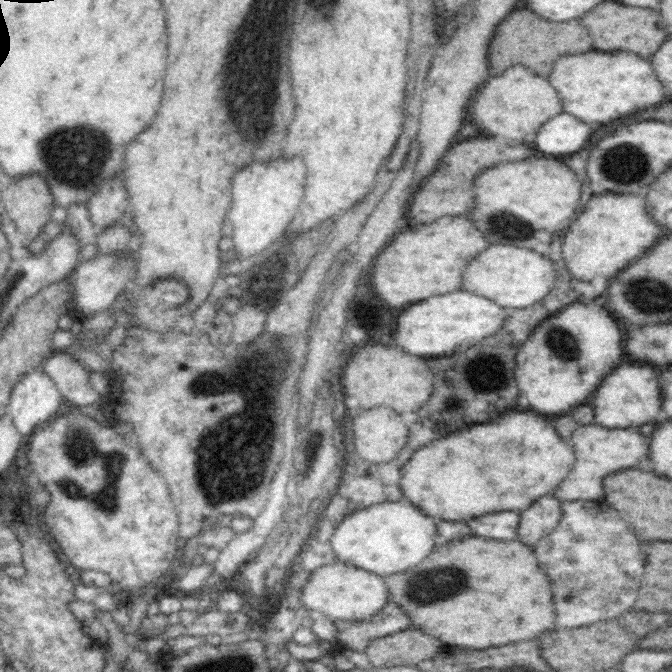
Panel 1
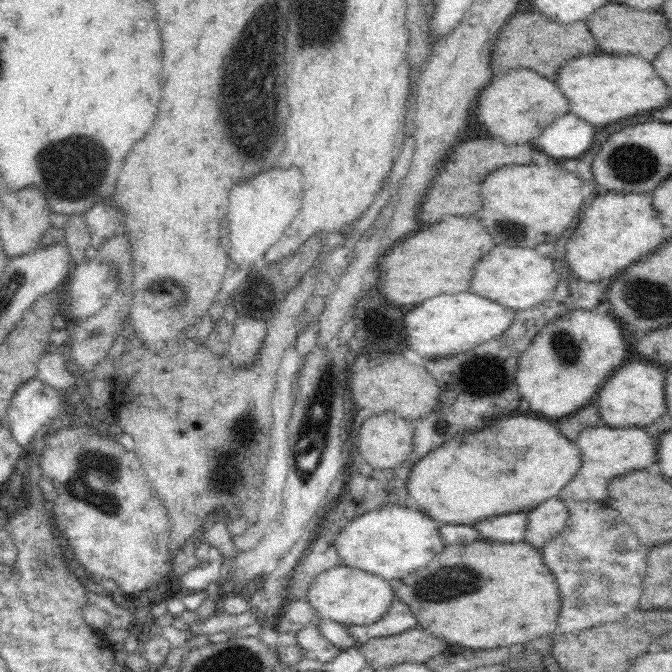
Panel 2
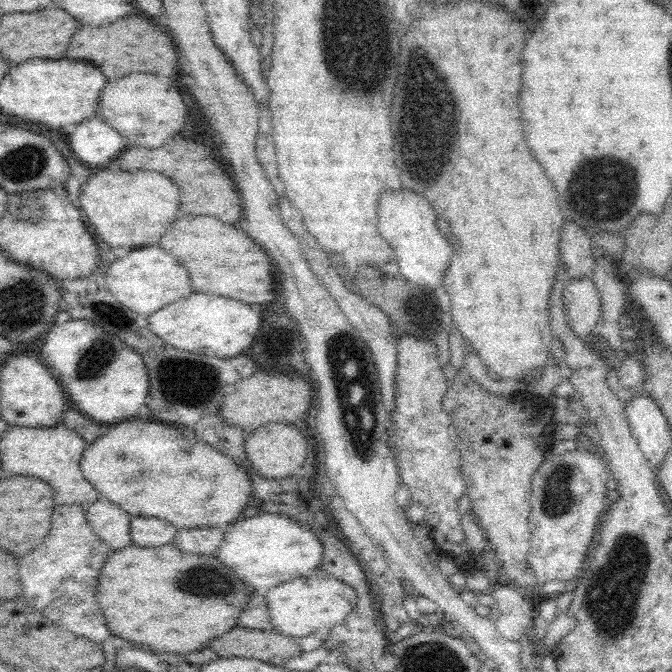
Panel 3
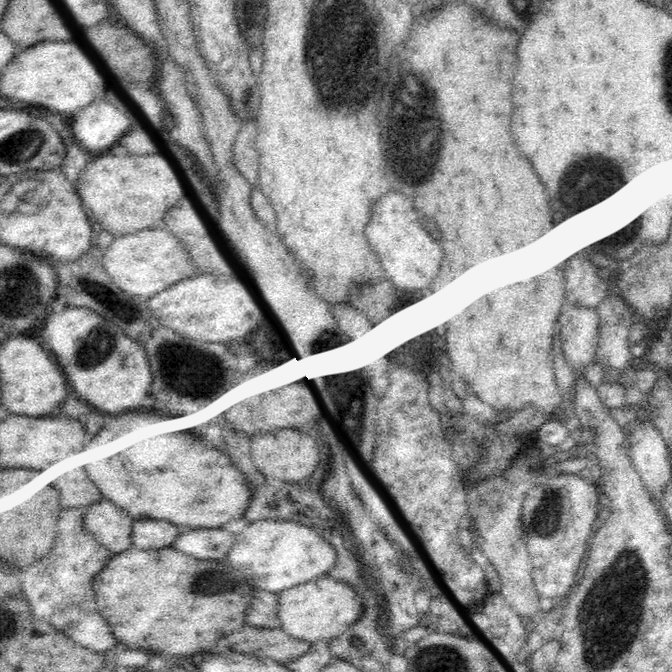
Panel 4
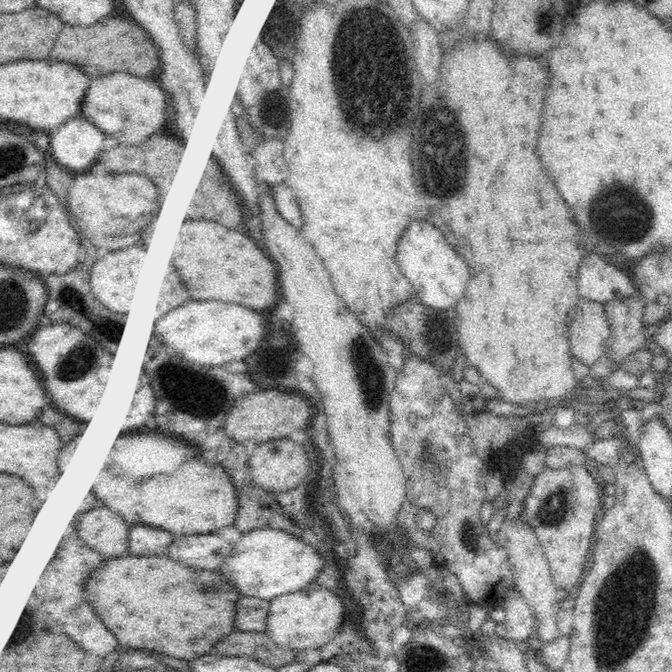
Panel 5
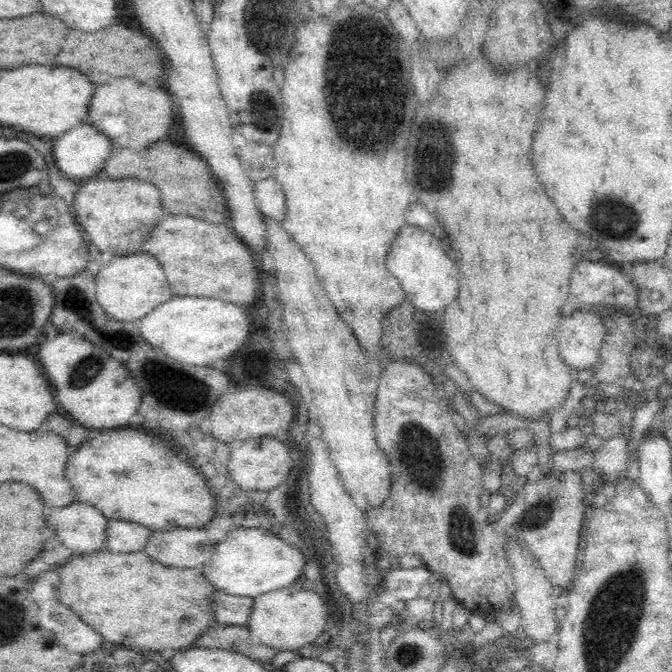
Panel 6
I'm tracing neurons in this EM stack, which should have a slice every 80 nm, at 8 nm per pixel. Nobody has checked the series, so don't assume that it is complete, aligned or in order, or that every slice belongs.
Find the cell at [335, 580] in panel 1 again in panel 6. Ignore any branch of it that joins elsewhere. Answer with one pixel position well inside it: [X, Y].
[289, 619]

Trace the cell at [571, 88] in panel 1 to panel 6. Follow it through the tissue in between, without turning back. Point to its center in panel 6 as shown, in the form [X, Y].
[48, 101]

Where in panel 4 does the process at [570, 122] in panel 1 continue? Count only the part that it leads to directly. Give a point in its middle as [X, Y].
[98, 127]

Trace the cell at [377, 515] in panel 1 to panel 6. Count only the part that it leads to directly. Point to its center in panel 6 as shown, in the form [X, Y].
[250, 562]

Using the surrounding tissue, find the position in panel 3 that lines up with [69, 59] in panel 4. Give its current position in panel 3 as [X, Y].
[55, 79]

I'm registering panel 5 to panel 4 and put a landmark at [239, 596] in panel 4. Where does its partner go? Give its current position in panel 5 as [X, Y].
[236, 601]

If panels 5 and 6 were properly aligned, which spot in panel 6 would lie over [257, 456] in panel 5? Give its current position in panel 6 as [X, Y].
[244, 450]

